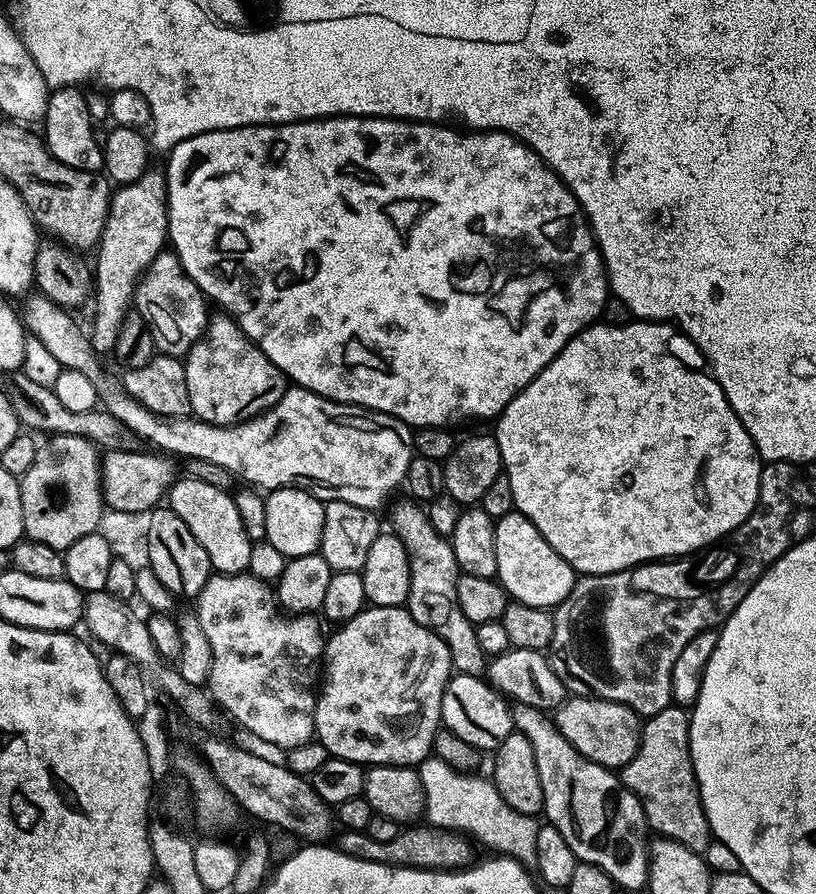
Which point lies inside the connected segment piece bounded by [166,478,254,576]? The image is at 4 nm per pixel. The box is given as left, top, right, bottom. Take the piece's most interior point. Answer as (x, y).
(211, 514)

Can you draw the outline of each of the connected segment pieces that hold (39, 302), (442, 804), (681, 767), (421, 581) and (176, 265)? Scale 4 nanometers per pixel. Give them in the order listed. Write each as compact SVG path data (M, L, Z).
M42 295L33 296L24 312L22 310L25 329L39 338L50 354L58 359L63 369L76 369L86 375L93 383L106 411L122 426L128 427L141 441L149 440L153 444L149 445L161 453L173 458L185 456L188 462L205 460L225 467L237 481L244 483L245 480L248 483L245 485L256 490L301 488L325 502L337 500L350 506L362 506L373 510L380 510L399 488L401 491L402 485L408 479L408 467L414 455L414 432L409 425L385 412L359 408L357 404L339 404L299 386L289 387L273 408L268 408L261 416L255 416L253 420L244 420L241 424L218 426L195 418L158 416L146 410L129 392L124 391L123 383L119 379L111 380L104 373L103 366L98 362L99 357L92 349L89 335L80 330L67 309L58 307Z
M435 758L421 761L418 771L420 791L424 794L422 812L425 817L428 815L427 823L431 827L471 838L477 845L496 848L492 850L512 857L529 870L535 869L538 830L542 826L535 815L527 816L510 806L491 779L476 776L480 774L457 771Z
M669 706L647 717L640 730L638 750L634 758L619 769L618 775L621 782L640 799L648 827L657 837L673 840L692 852L703 854L714 837L702 806L700 787L692 765L689 719L689 713L680 706Z
M419 503L400 504L392 512L391 531L406 546L406 554L410 558L410 594L407 609L418 622L418 626L426 626L450 650L453 669L465 676L480 676L486 668L486 657L482 646L478 646L476 625L471 624L462 614L462 606L458 606L458 578L460 567L454 558L452 541L449 537L438 534L434 526L430 526L427 511Z
M171 250L156 255L154 262L144 273L136 288L135 311L143 318L150 340L157 344L165 356L183 358L200 341L208 328L210 319L209 301L204 291L186 274L182 262Z

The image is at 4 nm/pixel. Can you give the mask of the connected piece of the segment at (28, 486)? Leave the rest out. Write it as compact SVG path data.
M53 435L49 440L34 458L34 466L19 477L22 522L27 539L63 550L101 527L100 519L106 513L102 456L86 437Z

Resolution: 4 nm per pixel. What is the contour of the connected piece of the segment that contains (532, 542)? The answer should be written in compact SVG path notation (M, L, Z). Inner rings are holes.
M515 510L496 520L494 550L498 554L495 579L504 585L504 591L515 603L555 609L563 605L578 579L578 573L542 538L538 526Z

